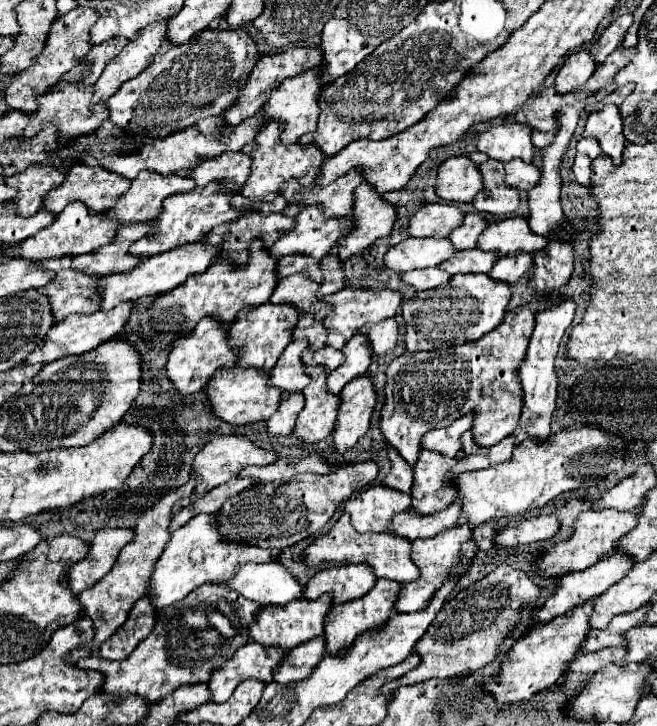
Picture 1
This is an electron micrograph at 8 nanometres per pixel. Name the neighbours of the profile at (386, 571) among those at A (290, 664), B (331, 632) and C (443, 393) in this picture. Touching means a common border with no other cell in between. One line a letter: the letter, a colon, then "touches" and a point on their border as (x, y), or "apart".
A: apart
B: touches (390, 580)
C: apart

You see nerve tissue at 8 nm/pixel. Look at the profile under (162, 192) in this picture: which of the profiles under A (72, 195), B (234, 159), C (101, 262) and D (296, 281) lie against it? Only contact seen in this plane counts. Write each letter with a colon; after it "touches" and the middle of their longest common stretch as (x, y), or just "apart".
A: touches (119, 196)
B: touches (192, 180)
C: touches (136, 223)
D: apart

